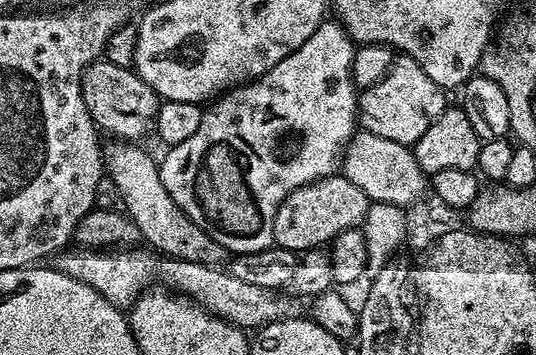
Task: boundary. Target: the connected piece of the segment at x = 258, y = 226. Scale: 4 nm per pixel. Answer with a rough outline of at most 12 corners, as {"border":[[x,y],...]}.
{"border":[[319,28],[159,163],[233,255],[358,130],[354,43]]}

